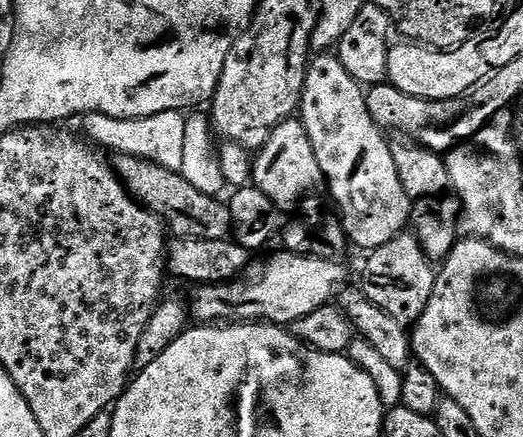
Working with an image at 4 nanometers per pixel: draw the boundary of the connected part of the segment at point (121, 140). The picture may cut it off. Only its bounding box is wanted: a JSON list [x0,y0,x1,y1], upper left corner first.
[81,111,186,171]

